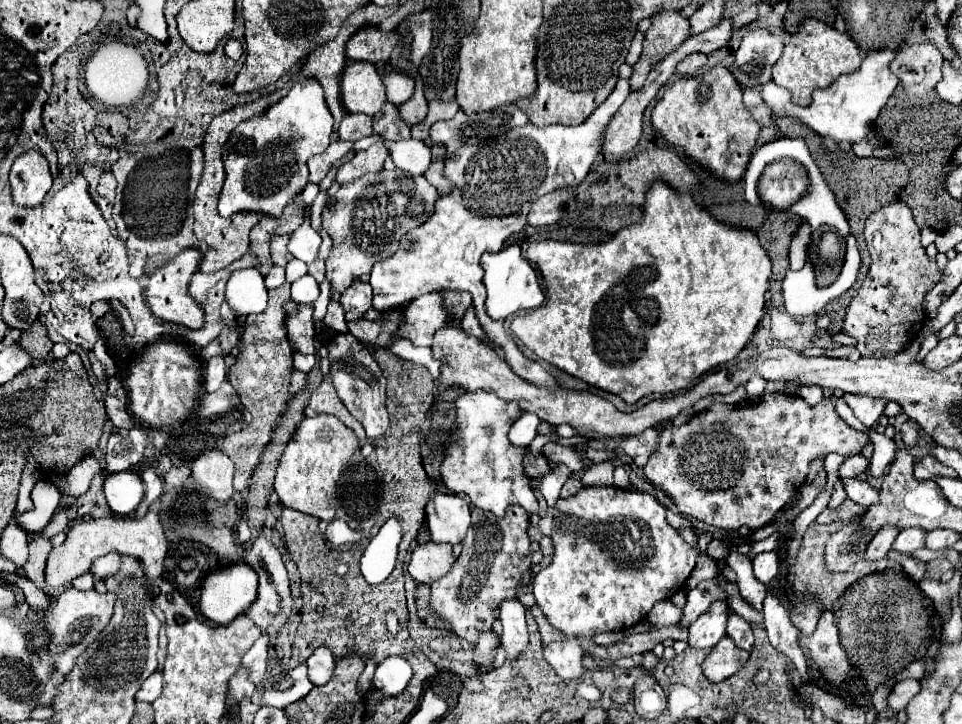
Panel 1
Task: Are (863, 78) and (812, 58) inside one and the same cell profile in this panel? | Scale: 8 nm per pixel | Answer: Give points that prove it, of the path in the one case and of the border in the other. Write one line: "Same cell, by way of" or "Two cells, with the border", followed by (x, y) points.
Two cells, with the border (811, 100), (814, 91), (821, 88), (825, 89), (834, 83), (838, 77), (857, 71), (862, 62), (862, 53)

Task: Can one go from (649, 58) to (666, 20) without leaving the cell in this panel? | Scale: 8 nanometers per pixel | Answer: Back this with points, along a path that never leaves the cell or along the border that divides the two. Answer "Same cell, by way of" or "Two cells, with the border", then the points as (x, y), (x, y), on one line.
Same cell, by way of (650, 48)

